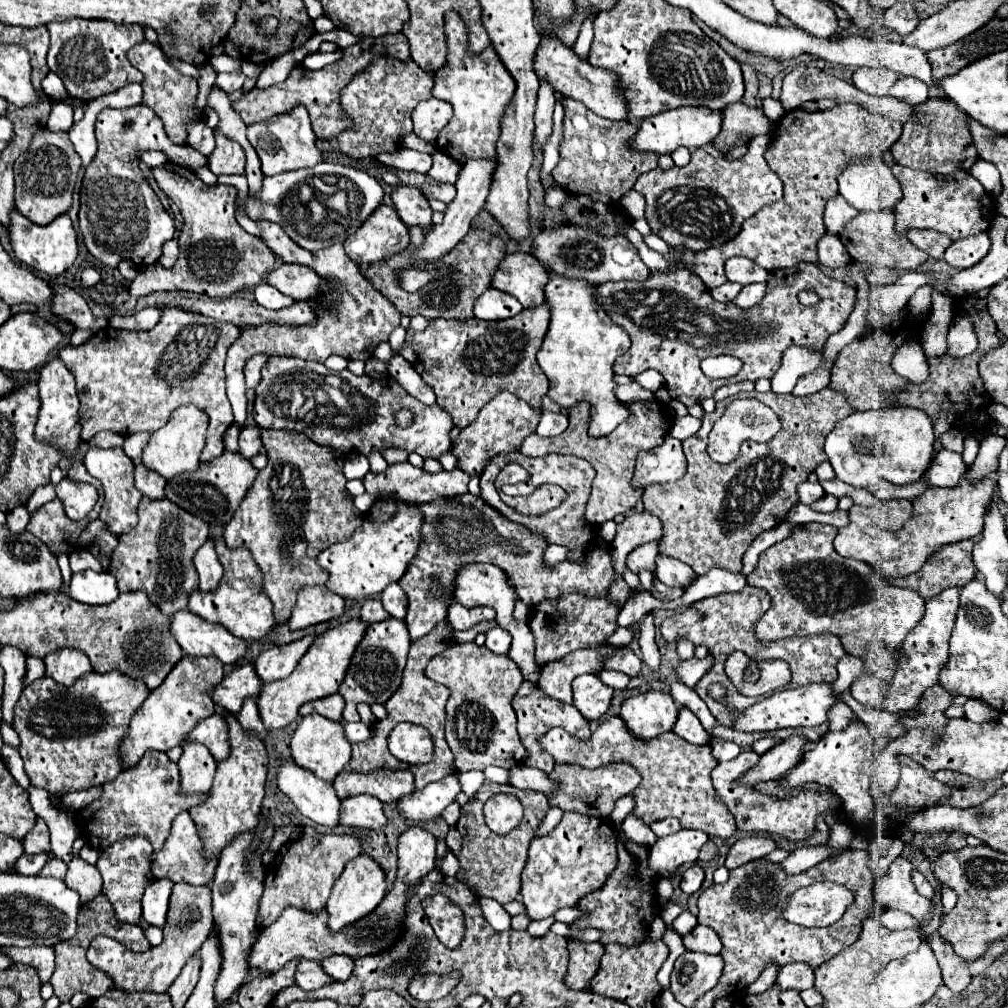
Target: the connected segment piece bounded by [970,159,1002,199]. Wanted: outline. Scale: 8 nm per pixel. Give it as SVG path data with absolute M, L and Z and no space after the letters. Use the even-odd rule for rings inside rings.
M978 159L976 165L972 165L970 173L984 185L984 189L988 189L988 195L992 195L994 199L1002 193L1002 185L1000 185L1000 173L996 169L996 165L992 165L990 161Z

